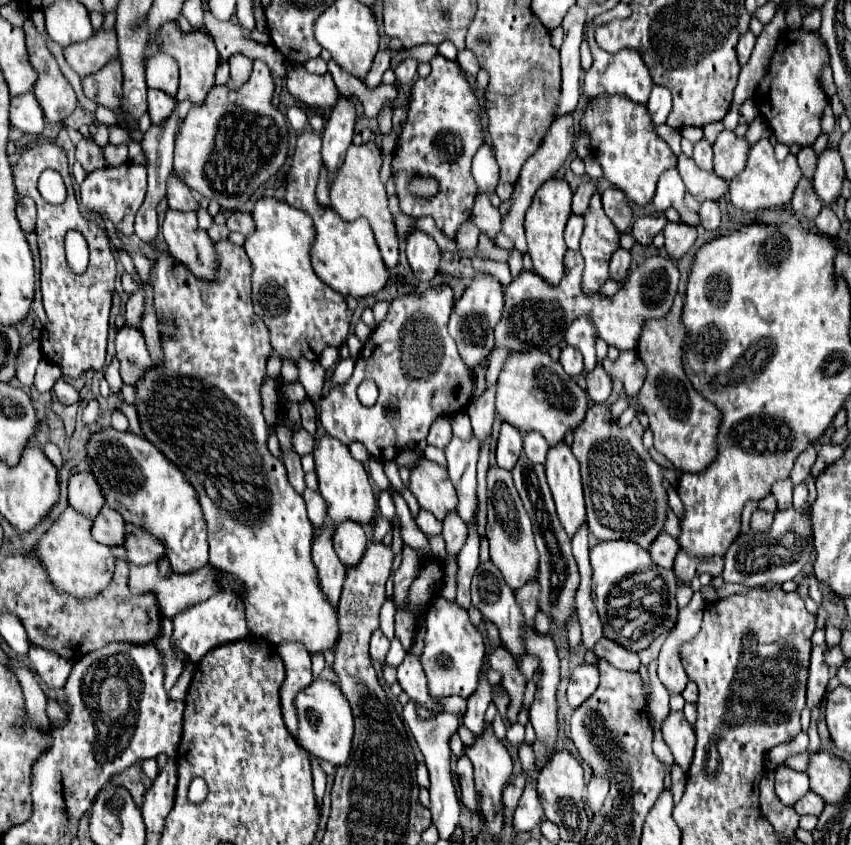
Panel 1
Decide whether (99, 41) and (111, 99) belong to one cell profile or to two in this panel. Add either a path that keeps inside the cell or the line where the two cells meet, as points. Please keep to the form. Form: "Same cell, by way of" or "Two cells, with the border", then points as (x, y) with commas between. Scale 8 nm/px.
Two cells, with the border (82, 79), (84, 76), (98, 72), (102, 66), (109, 64), (113, 59), (119, 60)

